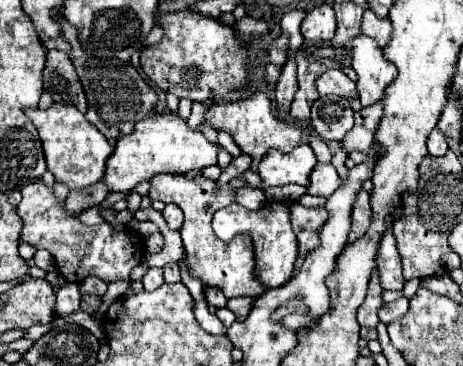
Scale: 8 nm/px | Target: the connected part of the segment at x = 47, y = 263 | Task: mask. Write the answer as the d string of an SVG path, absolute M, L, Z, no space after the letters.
M39 249L33 257L37 267L43 269L46 272L54 270L56 267L53 256L44 249Z

